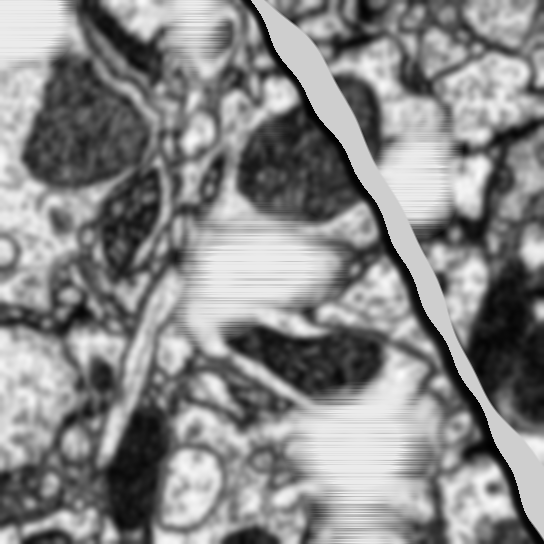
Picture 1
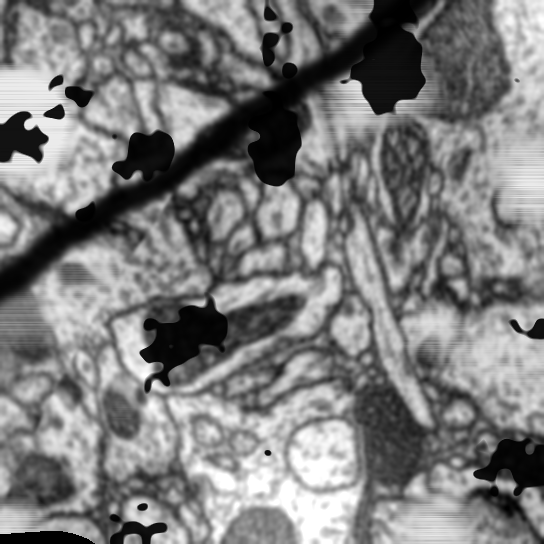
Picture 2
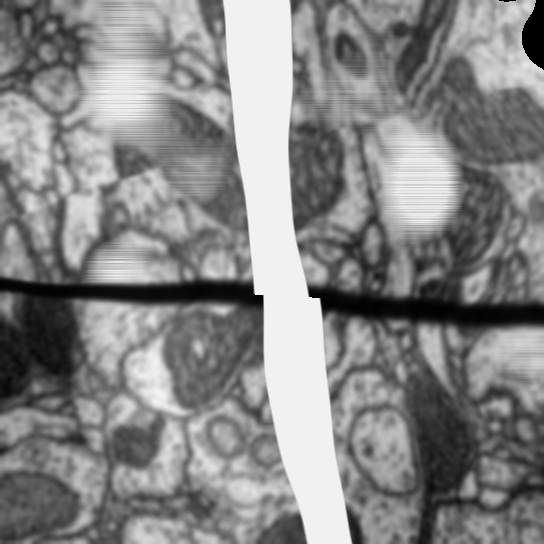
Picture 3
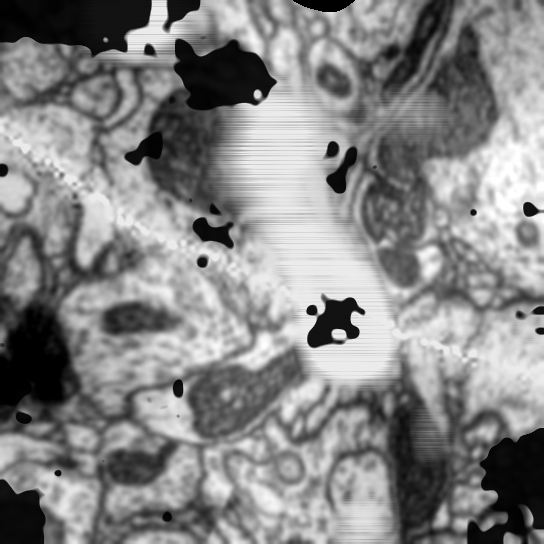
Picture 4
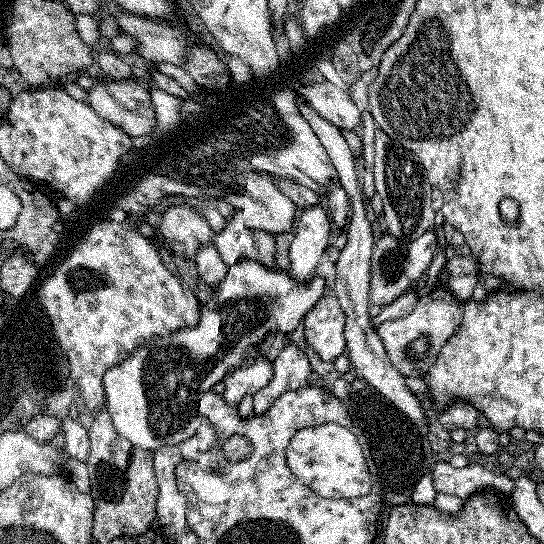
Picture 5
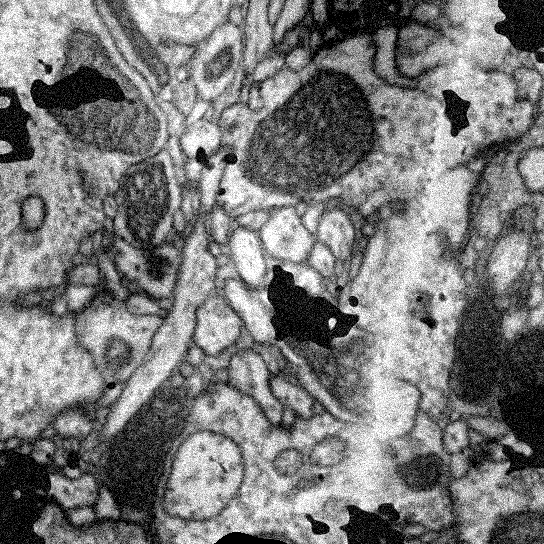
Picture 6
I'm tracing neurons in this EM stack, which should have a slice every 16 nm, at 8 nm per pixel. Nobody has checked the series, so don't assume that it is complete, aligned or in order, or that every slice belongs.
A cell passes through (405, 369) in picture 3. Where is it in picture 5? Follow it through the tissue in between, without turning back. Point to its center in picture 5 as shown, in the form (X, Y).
(342, 388)

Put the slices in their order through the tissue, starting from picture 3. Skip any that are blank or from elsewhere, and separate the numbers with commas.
3, 4, 5, 6, 2, 1

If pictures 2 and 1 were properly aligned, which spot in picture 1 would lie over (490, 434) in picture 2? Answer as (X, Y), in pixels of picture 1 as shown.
(46, 473)

